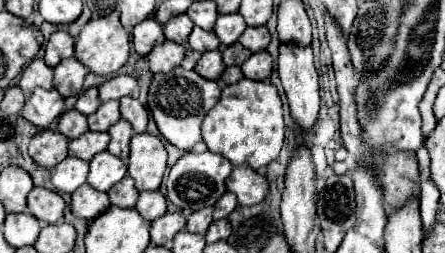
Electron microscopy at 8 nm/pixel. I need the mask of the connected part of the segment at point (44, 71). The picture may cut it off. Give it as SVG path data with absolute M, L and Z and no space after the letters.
M35 58L25 70L23 76L19 80L19 86L23 90L23 94L29 98L33 94L35 88L53 88L53 68L49 68L43 60Z

